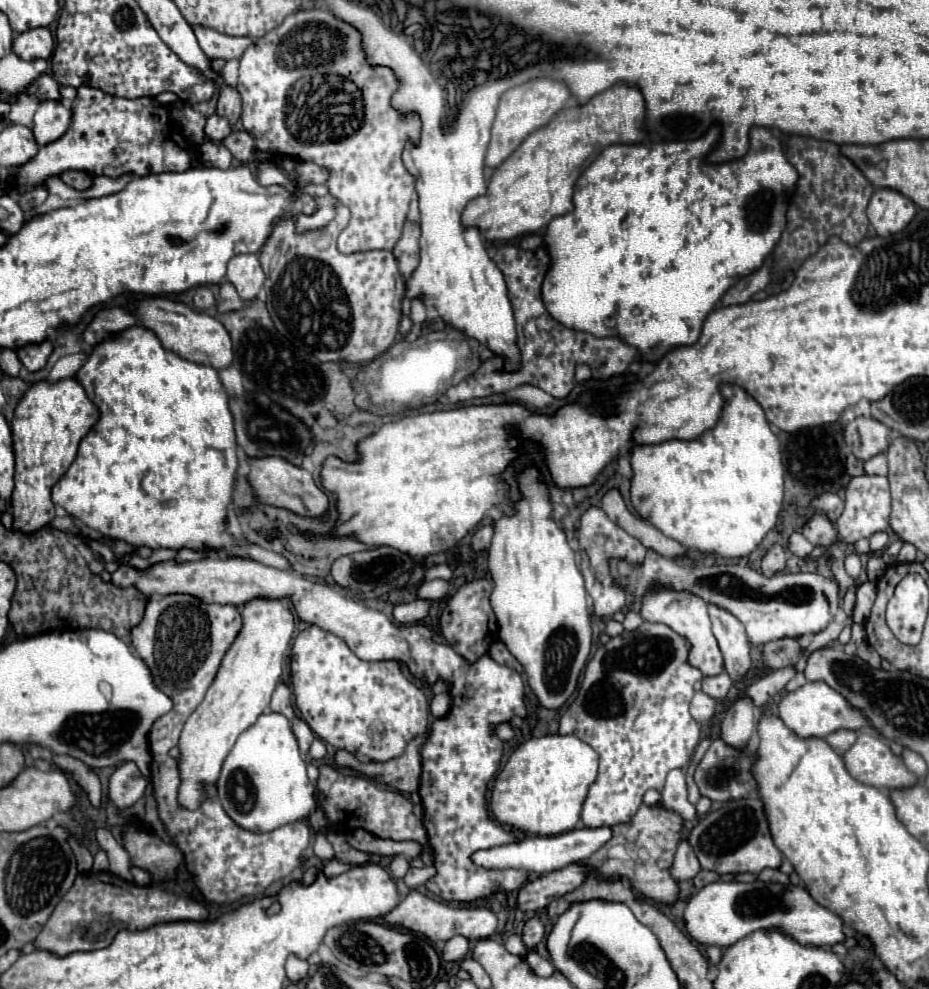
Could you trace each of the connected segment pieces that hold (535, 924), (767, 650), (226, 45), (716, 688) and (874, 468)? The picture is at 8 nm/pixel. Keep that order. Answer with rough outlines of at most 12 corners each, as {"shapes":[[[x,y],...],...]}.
{"shapes":[[[532,916],[522,928],[522,940],[534,948],[546,936],[544,924]],[[774,640],[762,646],[764,666],[772,670],[794,666],[800,642]],[[192,26],[208,58],[240,58],[250,38]],[[726,670],[702,678],[702,690],[712,698],[724,700],[732,682]],[[884,454],[864,462],[866,474],[888,474]]]}

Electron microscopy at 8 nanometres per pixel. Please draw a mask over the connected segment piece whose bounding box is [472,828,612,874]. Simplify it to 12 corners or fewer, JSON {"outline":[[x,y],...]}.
{"outline":[[610,828],[526,836],[478,850],[476,866],[534,874],[590,858]]}

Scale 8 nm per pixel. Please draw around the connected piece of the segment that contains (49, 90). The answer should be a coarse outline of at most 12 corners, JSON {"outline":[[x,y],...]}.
{"outline":[[50,74],[36,80],[36,88],[28,94],[38,92],[42,100],[60,100],[58,82]]}

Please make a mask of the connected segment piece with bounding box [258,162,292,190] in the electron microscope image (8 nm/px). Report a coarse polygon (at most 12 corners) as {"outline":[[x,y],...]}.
{"outline":[[270,162],[260,164],[258,180],[264,186],[282,184],[292,190],[290,176]]}

